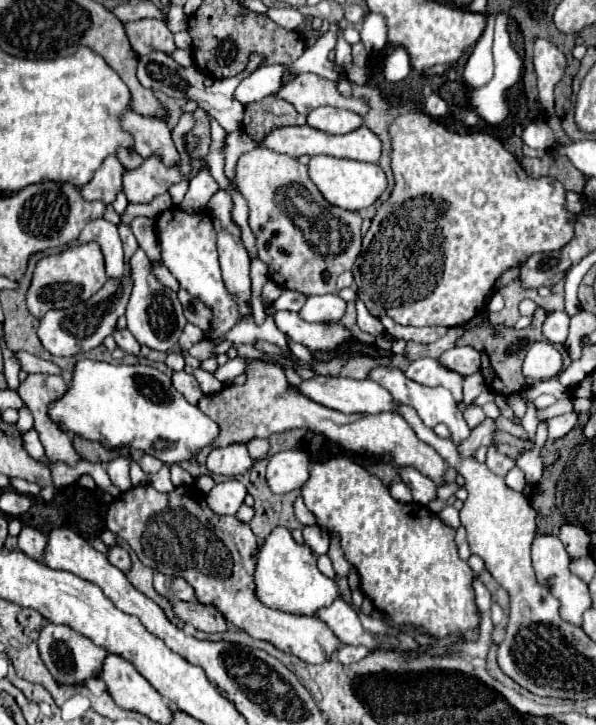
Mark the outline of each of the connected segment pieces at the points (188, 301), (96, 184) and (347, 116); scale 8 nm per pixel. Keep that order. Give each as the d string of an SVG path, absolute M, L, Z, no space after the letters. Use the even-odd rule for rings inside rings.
M178 289L178 299L184 307L184 317L188 323L200 327L202 331L208 329L210 325L210 309L204 309L204 305L200 305L200 301L192 299L192 295L188 295L184 289Z
M112 155L108 157L100 169L94 173L92 181L80 189L82 197L86 201L104 201L106 205L112 205L116 195L122 191L122 175L124 175L122 163Z
M318 107L308 113L308 125L332 135L346 135L364 125L362 115L336 107Z

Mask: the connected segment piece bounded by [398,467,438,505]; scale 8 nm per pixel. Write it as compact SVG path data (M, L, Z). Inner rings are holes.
M402 467L398 469L400 477L406 485L410 485L414 501L418 505L428 505L430 501L438 499L438 485L434 481L430 481L426 475L422 475L420 471L412 469L412 467Z

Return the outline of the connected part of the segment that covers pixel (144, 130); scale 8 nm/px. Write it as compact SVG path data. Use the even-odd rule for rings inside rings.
M128 111L122 125L134 137L134 151L144 159L156 155L166 167L174 167L180 161L178 149L164 121L152 121L150 117L140 117L138 113Z

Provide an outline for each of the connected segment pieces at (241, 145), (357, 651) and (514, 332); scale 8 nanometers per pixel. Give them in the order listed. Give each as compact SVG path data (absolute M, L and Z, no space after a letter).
M244 131L228 133L226 147L224 147L224 153L226 153L226 169L224 169L224 173L226 173L232 189L236 189L234 177L236 177L236 161L238 161L238 157L248 153L248 151L252 151L256 145L260 145L260 143L252 141Z
M344 645L342 649L336 651L336 657L334 657L334 659L338 659L338 661L344 663L344 665L350 665L350 663L356 663L356 661L364 659L364 657L370 655L370 653L372 653L372 649L368 649L368 647L364 647L364 645L360 645L360 647Z
M542 307L536 309L534 313L534 321L530 327L526 329L494 329L490 327L490 323L482 323L482 325L472 325L472 323L466 323L464 325L464 333L462 337L456 341L456 345L470 345L474 347L480 355L482 355L482 377L484 377L484 383L488 385L488 365L490 369L494 371L494 375L500 379L502 387L490 387L494 393L498 395L512 395L512 393L518 393L522 387L528 385L528 379L522 377L520 369L522 369L522 361L524 361L524 355L528 351L528 347L536 341L542 341L544 335L542 335L542 323L546 319L546 311Z

